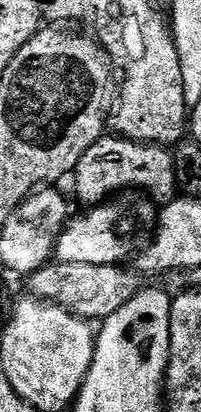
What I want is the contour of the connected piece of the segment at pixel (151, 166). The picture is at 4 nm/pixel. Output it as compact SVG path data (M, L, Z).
M102 136L94 146L87 148L84 156L78 158L71 179L73 178L73 186L77 189L78 200L85 202L86 207L106 201L121 191L133 192L133 189L149 190L151 197L169 200L175 194L172 166L170 151L164 146L133 142L129 138Z

